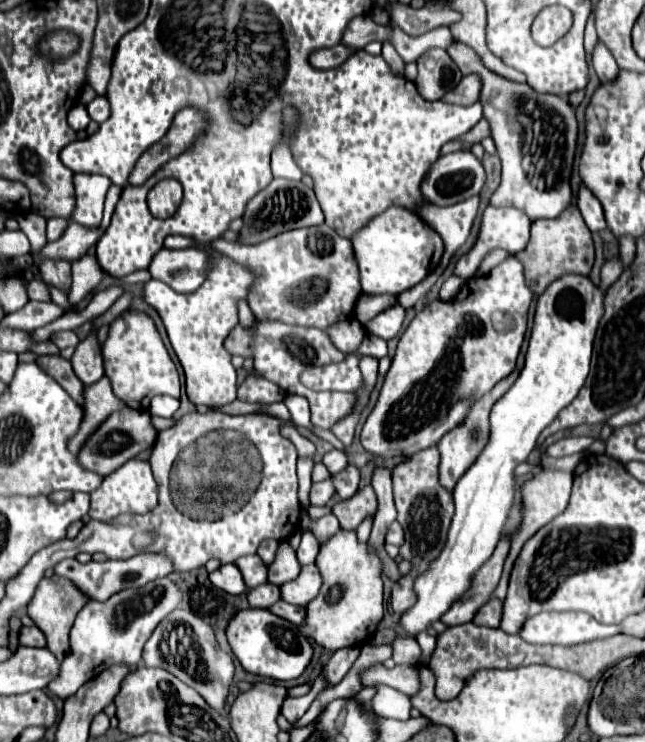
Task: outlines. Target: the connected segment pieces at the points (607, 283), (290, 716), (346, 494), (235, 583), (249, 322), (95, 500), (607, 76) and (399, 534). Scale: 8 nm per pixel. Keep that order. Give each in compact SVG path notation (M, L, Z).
M619 258L607 260L603 264L603 268L601 268L601 284L599 284L599 290L605 294L611 288L611 284L621 276L621 272L623 272L623 266L621 266Z
M313 686L313 690L311 690L309 694L301 696L301 698L291 698L291 696L287 696L285 702L283 702L281 714L283 714L289 722L297 722L297 720L307 712L307 708L309 708L309 704L313 702L313 698L317 696L317 692L319 692L319 688Z
M347 466L343 472L335 474L335 492L345 500L351 498L357 492L357 484L359 484L359 470L355 466Z
M227 564L227 566L221 566L219 570L211 572L209 580L213 582L213 586L225 590L227 594L243 594L243 592L247 592L243 576L241 576L241 572L239 572L239 568L235 564Z
M240 300L238 304L239 323L245 328L252 328L255 325L255 316L249 308L246 300Z
M133 458L133 460L125 462L113 474L105 476L103 486L99 486L99 490L91 492L89 516L95 518L95 520L111 520L121 512L145 514L145 512L153 510L153 506L157 506L157 502L159 502L159 488L157 488L157 482L155 482L153 474L151 474L149 462Z
M599 42L595 52L593 52L593 58L591 58L591 64L599 76L601 82L615 82L617 76L619 76L619 66L615 62L615 58L611 56L611 52Z
M393 522L387 530L387 544L395 544L395 546L403 546L403 540L405 540L405 534L403 534L403 528L399 526L399 522Z

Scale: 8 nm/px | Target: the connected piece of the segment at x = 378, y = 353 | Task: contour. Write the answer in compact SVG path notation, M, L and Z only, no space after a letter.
M367 332L357 352L359 352L361 356L373 356L373 358L379 360L379 358L387 356L387 342L385 342L383 338L379 338L379 336Z

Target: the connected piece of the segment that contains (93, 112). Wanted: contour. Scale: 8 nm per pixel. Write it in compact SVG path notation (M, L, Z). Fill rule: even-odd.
M95 96L91 100L91 104L87 104L87 110L89 110L91 120L95 120L97 124L101 124L109 118L109 102L105 96Z

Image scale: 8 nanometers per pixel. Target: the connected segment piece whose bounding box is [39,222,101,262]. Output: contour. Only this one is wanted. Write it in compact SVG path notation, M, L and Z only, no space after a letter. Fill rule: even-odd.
M71 222L59 240L47 242L47 248L43 248L39 258L59 258L71 262L71 258L79 258L79 254L89 250L99 238L99 228L87 230L85 226L75 226L75 222Z

